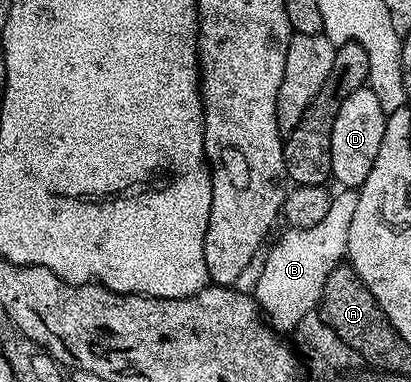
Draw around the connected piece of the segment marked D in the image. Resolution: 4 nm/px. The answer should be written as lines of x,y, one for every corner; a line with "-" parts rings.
369,86
351,92
342,101
341,110
333,124
333,139
330,140
330,166
332,179
344,189
358,189
373,168
381,139
385,132
387,117
377,94

